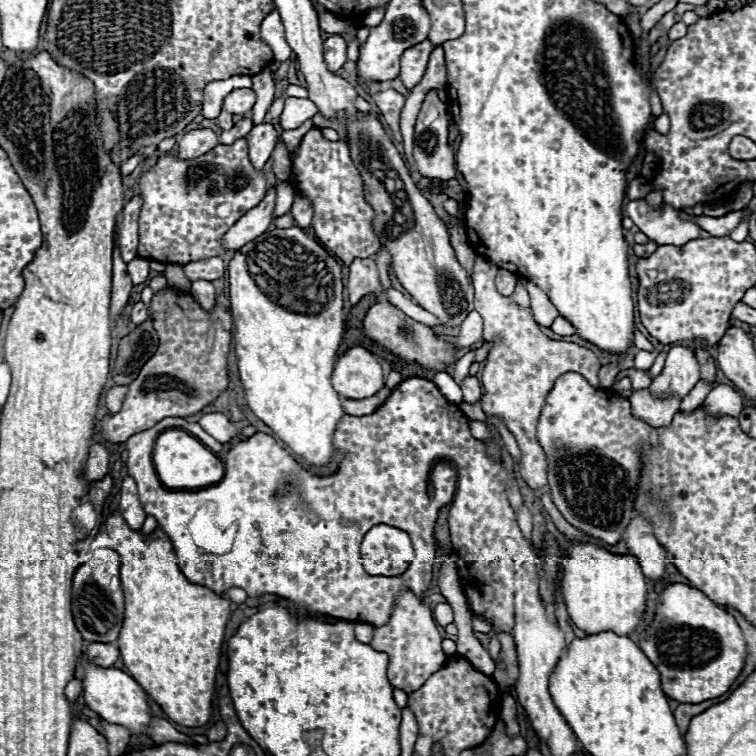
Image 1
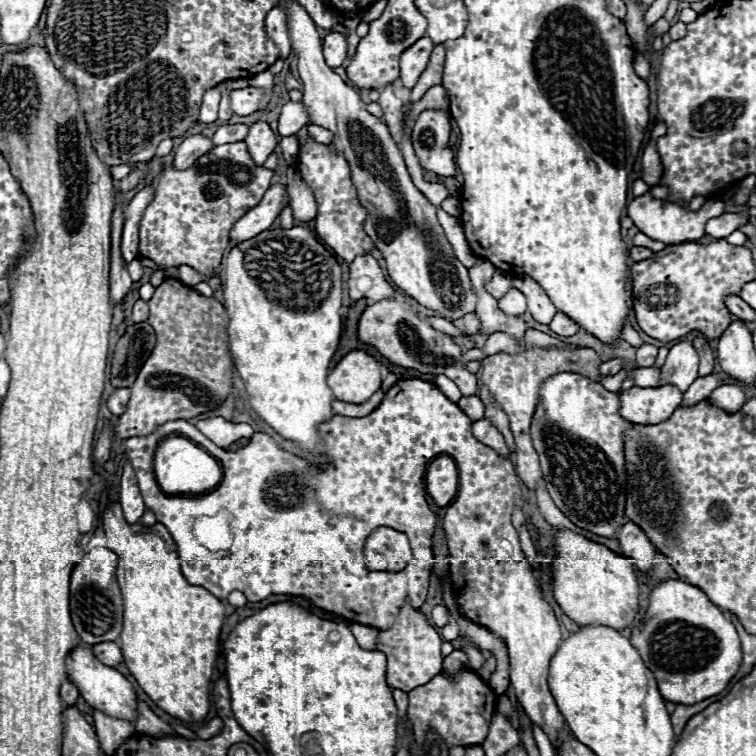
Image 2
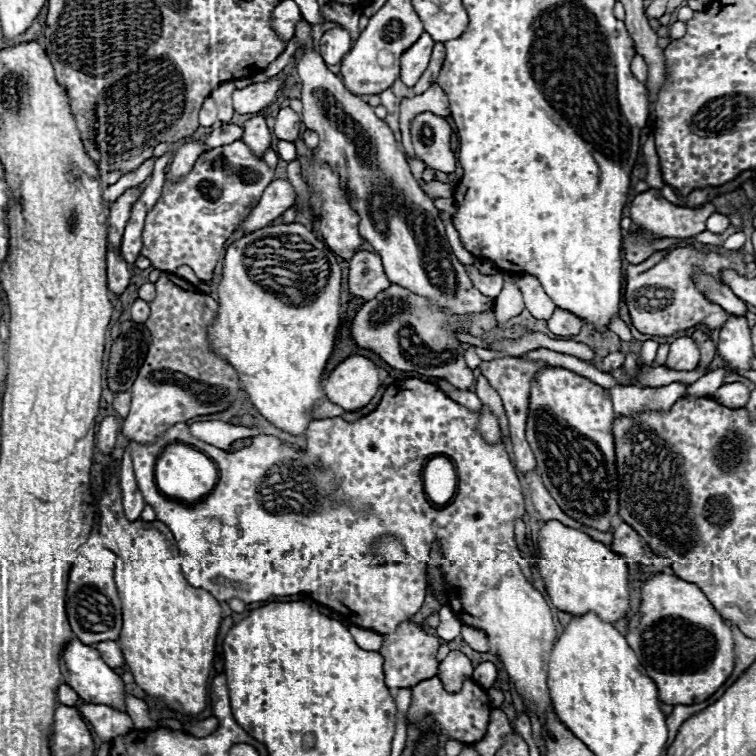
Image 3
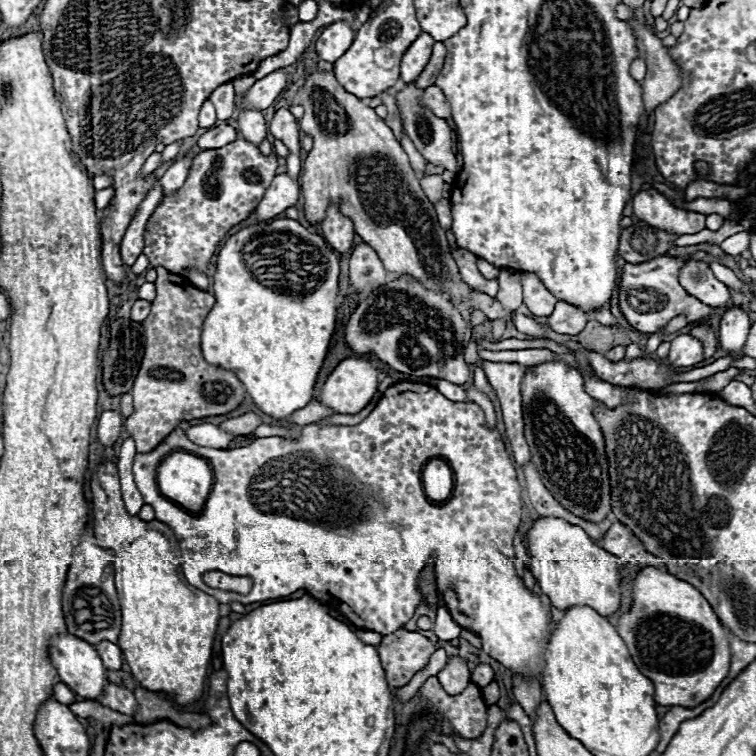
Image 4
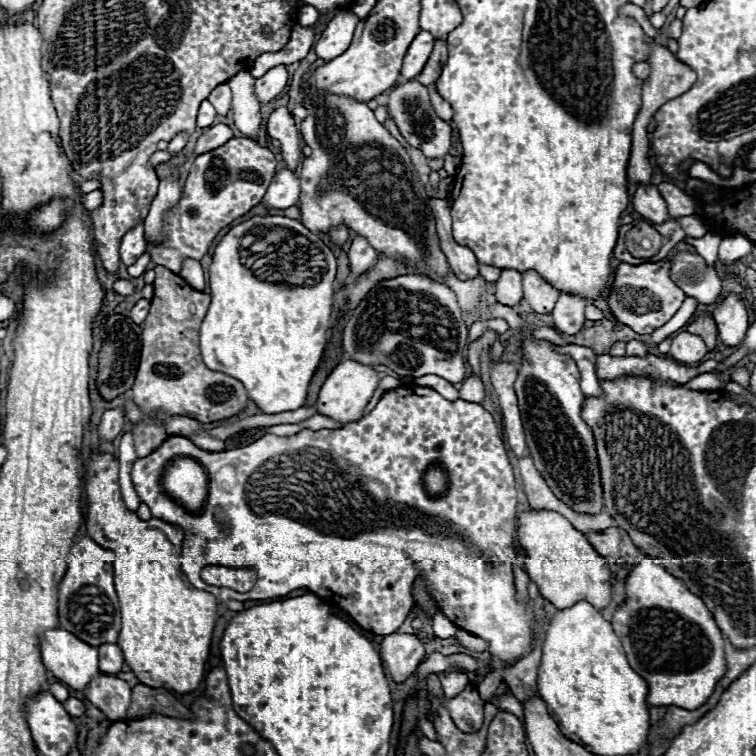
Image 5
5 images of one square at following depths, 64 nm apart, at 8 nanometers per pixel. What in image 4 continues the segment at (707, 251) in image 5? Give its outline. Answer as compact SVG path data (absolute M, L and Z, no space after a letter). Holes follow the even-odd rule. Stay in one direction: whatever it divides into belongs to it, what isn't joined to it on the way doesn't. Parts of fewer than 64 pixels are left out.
M712 258L712 260L708 260L708 264L710 264L710 268L712 268L714 276L716 276L720 282L724 282L726 286L730 286L730 288L734 288L734 290L738 290L738 292L752 292L752 288L750 288L748 284L740 282L740 280L736 278L736 274L734 274L730 268L726 268L726 266L718 264L714 258Z

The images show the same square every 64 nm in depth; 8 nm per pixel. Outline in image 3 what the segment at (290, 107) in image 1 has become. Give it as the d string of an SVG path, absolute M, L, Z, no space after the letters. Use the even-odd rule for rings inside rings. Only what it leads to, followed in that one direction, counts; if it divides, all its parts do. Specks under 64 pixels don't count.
M282 108L276 116L276 124L274 124L274 134L278 136L278 140L286 140L286 142L296 142L298 134L300 134L300 116L292 110L292 108Z

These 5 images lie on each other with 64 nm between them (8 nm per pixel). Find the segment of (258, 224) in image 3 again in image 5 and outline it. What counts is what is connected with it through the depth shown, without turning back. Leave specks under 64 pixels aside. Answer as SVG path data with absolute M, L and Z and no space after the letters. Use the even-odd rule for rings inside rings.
M278 170L272 178L272 184L268 186L268 192L262 200L266 208L276 208L276 210L286 210L298 202L300 194L300 178L294 170Z

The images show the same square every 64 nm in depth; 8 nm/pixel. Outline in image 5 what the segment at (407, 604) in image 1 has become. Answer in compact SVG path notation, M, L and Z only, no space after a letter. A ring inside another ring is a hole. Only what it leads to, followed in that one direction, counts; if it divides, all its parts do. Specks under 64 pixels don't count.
M394 632L380 644L382 662L388 666L396 682L404 682L406 678L410 678L416 666L422 662L424 654L424 642L420 642L414 634Z

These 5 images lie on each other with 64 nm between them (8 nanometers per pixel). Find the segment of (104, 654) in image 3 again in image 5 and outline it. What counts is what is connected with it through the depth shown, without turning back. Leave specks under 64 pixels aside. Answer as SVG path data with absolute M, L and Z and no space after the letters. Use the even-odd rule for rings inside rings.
M102 644L98 648L98 668L104 674L118 674L122 668L122 650L116 644Z

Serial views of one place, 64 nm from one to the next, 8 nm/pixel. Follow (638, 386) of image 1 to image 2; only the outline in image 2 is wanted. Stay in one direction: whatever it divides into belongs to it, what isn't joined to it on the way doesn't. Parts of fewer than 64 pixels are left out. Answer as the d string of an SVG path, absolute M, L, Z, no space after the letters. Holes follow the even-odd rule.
M636 368L634 382L640 388L656 388L660 384L660 368ZM620 370L618 374L614 374L614 376L600 376L600 384L606 388L606 390L610 390L610 392L618 392L620 390L620 382L626 378L628 374L624 372L624 370Z

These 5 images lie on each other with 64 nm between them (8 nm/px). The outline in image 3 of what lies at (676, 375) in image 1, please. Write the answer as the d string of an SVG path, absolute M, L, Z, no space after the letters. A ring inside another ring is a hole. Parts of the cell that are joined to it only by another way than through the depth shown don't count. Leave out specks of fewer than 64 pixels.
M680 336L670 344L666 368L670 370L694 370L700 362L700 346L690 336Z

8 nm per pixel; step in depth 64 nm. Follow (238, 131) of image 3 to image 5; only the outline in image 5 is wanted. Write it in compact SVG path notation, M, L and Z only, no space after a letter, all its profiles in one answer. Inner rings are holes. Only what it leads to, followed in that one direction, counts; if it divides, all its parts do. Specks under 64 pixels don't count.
M218 124L218 126L212 126L208 132L204 132L198 142L196 142L196 150L194 154L200 156L200 154L206 154L214 148L220 148L222 144L226 144L226 140L232 138L232 130L226 126L226 124Z

